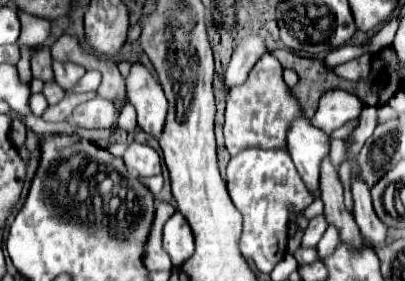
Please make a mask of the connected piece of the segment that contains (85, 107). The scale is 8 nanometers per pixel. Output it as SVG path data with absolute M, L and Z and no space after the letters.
M99 96L79 104L71 114L71 124L87 130L111 128L115 122L117 122L117 112L113 102Z

